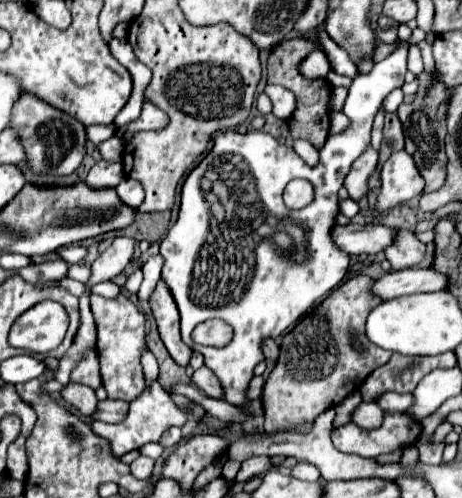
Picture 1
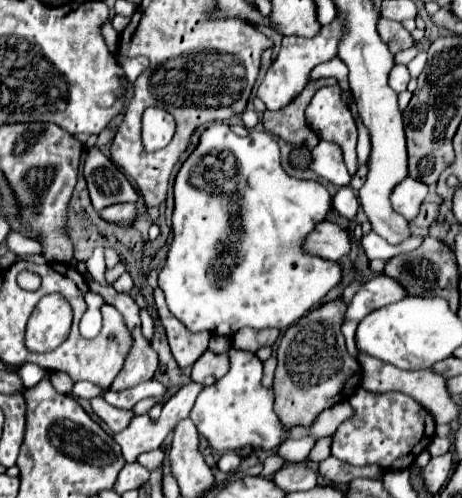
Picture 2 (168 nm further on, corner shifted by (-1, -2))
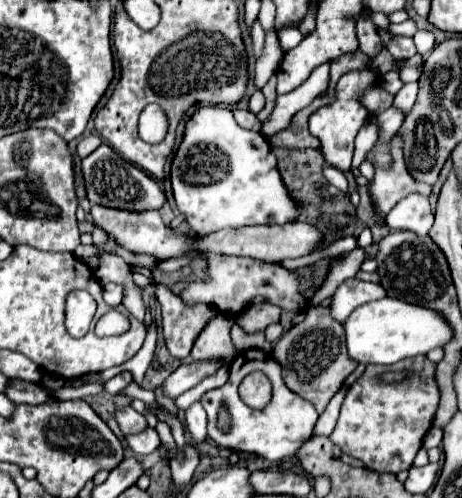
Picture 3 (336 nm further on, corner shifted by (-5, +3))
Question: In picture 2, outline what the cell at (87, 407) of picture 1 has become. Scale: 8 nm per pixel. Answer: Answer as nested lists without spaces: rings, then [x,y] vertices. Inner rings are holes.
[[[93,397],[91,401],[91,409],[107,423],[107,427],[115,433],[115,431],[121,431],[123,427],[127,427],[127,423],[131,421],[131,411],[125,411],[125,409],[117,409],[113,405],[109,405],[103,397]]]

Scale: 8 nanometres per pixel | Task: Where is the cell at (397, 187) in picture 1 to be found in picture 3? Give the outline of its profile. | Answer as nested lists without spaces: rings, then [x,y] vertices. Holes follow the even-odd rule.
[[[411,194],[395,204],[387,214],[387,226],[393,230],[409,230],[417,236],[427,236],[433,226],[433,212],[429,198],[421,194]]]

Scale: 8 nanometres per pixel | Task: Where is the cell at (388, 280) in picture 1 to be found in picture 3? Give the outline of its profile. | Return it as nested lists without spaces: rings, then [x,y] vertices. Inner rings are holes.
[[[351,278],[351,280],[343,282],[331,296],[331,304],[329,304],[331,318],[345,322],[347,314],[351,314],[351,310],[355,310],[355,306],[379,300],[383,296],[387,296],[387,294],[383,292],[383,288],[379,284]]]

